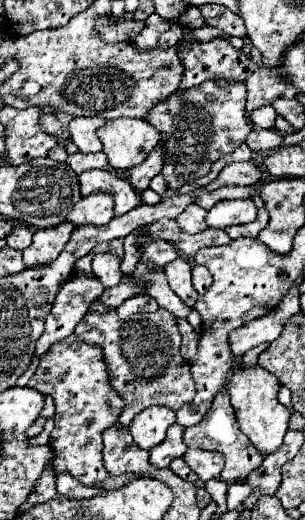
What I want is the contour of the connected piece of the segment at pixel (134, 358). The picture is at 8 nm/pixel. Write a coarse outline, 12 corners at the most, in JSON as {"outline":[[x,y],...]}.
{"outline":[[94,302],[74,334],[102,350],[126,428],[194,398],[168,310],[120,320]]}

